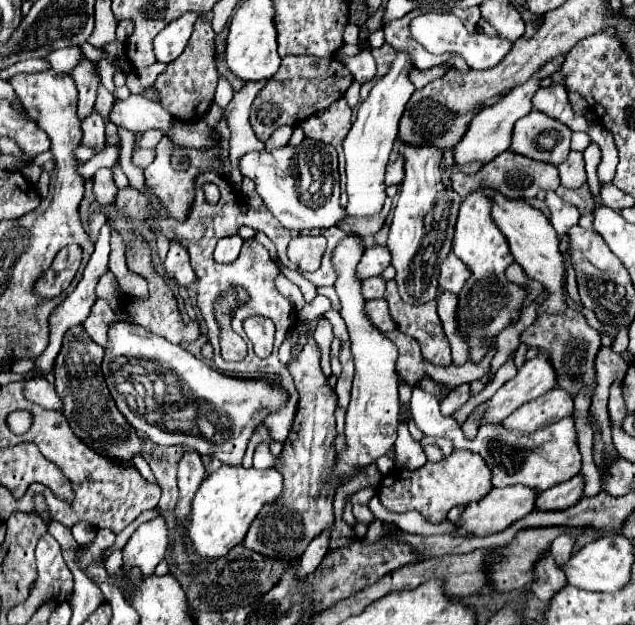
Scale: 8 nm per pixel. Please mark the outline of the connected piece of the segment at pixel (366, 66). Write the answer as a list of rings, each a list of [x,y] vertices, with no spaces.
[[[365,48],[357,56],[337,56],[337,58],[345,62],[345,66],[351,70],[359,84],[369,82],[375,76],[375,60],[371,56],[371,48]]]

